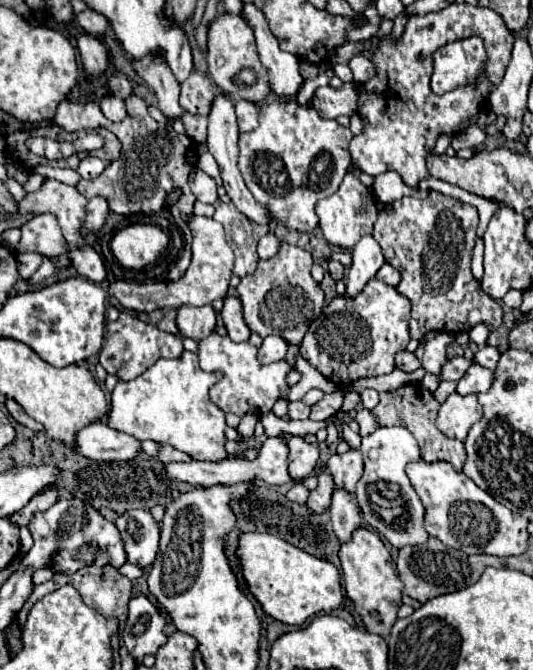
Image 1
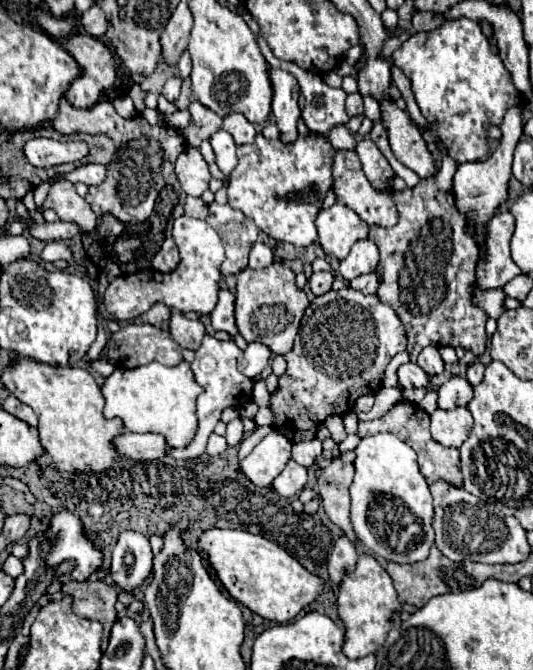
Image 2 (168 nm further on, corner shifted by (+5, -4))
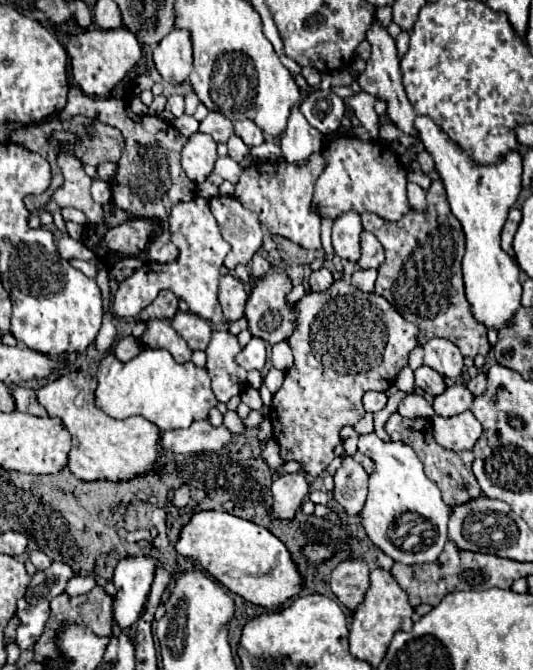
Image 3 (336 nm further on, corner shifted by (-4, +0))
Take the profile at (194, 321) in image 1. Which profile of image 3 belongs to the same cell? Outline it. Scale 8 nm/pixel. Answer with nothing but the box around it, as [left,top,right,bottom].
[171,312,211,350]

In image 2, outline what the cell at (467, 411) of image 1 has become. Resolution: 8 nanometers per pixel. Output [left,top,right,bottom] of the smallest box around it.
[430,408,472,448]

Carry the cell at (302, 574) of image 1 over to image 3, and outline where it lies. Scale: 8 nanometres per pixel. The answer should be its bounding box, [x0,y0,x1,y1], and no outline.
[175,512,305,610]

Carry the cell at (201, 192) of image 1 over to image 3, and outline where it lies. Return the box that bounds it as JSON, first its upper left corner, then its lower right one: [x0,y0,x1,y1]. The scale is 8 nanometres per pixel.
[181,132,217,184]

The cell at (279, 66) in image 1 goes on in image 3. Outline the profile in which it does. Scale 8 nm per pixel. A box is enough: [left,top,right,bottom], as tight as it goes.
[279,106,325,164]

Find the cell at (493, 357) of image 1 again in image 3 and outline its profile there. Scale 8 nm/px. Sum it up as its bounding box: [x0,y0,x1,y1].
[467,374,487,396]

